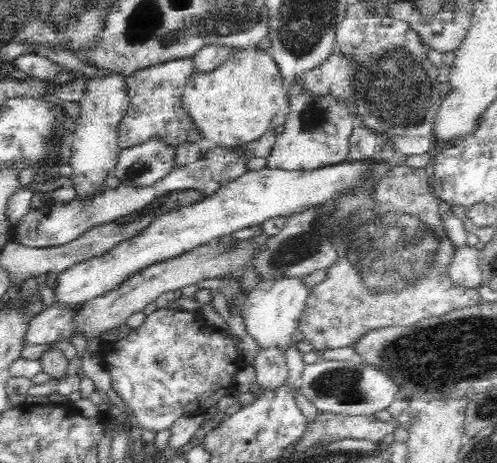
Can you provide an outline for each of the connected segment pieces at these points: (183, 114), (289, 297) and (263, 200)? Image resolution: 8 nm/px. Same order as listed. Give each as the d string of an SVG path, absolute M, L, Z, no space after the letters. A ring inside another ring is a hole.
M191 58L166 61L125 76L129 105L117 126L117 145L121 150L152 137L158 137L176 148L186 141L194 121L182 104L182 94L191 76Z
M274 277L260 280L243 304L241 316L246 332L252 336L260 348L279 346L287 350L293 334L297 331L306 300L310 296L310 285L304 277Z
M356 163L334 164L333 167L321 167L316 171L259 170L246 171L236 180L221 186L214 194L205 196L193 205L157 216L137 235L124 239L118 246L111 248L102 256L95 256L81 263L74 264L59 273L56 282L56 301L66 305L77 305L92 300L97 296L118 288L134 274L154 263L190 252L194 248L213 244L220 236L234 234L236 230L262 224L274 217L287 217L295 212L319 205L333 199L342 191L352 188L364 175L374 173L376 182L390 168L385 164Z

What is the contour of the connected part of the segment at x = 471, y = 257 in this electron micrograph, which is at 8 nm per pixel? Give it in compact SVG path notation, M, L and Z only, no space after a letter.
M469 245L455 247L447 266L447 275L460 287L478 288L481 285L478 250Z

